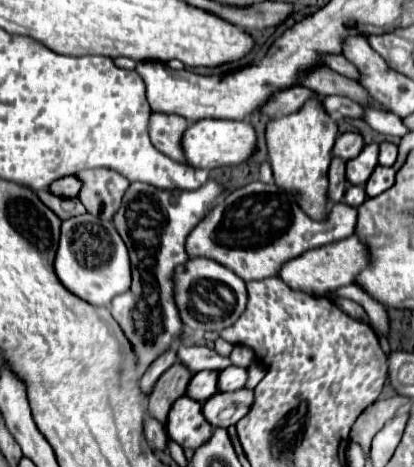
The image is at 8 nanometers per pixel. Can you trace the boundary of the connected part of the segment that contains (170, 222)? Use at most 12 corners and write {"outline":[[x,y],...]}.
{"outline":[[131,183],[113,217],[133,285],[111,301],[141,371],[183,329],[171,273],[223,187]]}

